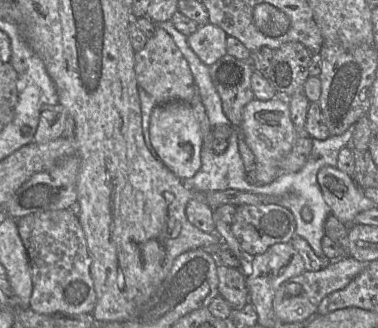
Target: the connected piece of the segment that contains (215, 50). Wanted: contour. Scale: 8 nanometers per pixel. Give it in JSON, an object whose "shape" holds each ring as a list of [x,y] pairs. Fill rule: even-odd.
{"shape":[[[208,22],[187,36],[187,43],[199,59],[210,67],[227,54],[227,37],[224,30]]]}

